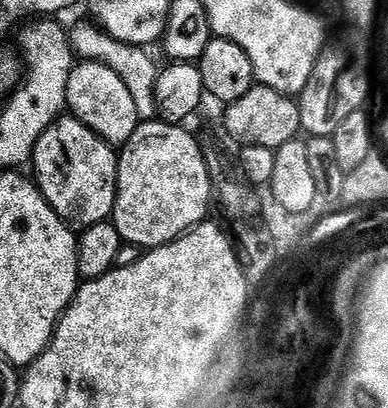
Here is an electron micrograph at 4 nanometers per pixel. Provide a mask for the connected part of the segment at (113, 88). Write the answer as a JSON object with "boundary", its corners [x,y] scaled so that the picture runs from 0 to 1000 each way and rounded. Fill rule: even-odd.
{"boundary":[[[209,147],[178,176],[170,221],[170,262],[186,287],[201,289],[224,314],[235,314],[265,346],[294,363],[322,355],[358,306],[348,252],[338,225],[307,191],[263,152]]]}

